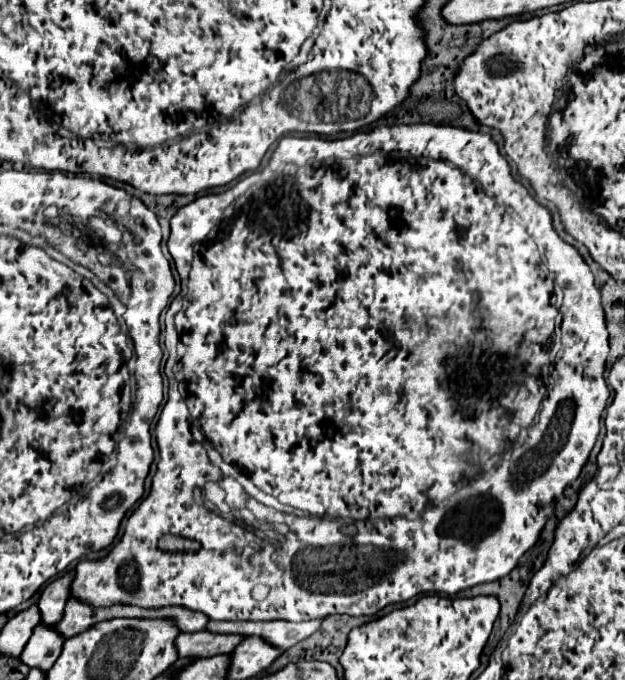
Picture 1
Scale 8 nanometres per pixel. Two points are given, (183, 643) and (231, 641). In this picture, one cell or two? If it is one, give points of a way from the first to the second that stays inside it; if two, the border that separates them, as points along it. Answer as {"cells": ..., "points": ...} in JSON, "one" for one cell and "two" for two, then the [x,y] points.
{"cells":"one","points":[[207,647]]}

